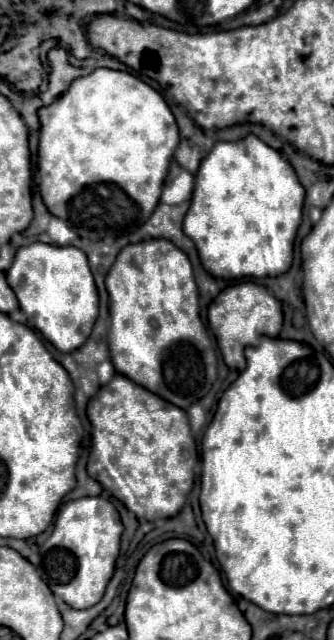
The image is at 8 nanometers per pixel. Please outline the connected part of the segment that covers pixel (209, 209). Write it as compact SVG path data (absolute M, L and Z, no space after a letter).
M247 135L239 141L217 141L195 173L195 187L183 231L193 239L203 267L213 277L277 277L291 267L293 241L303 215L303 199L305 189L281 151L269 147L255 135Z

